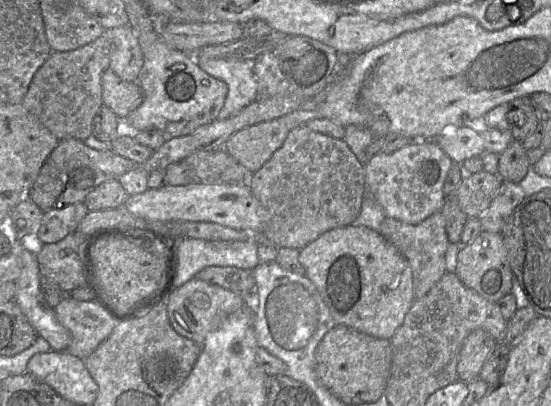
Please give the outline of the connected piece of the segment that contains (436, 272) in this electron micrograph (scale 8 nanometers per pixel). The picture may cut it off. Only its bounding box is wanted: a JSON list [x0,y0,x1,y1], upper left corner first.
[377,212,449,299]

